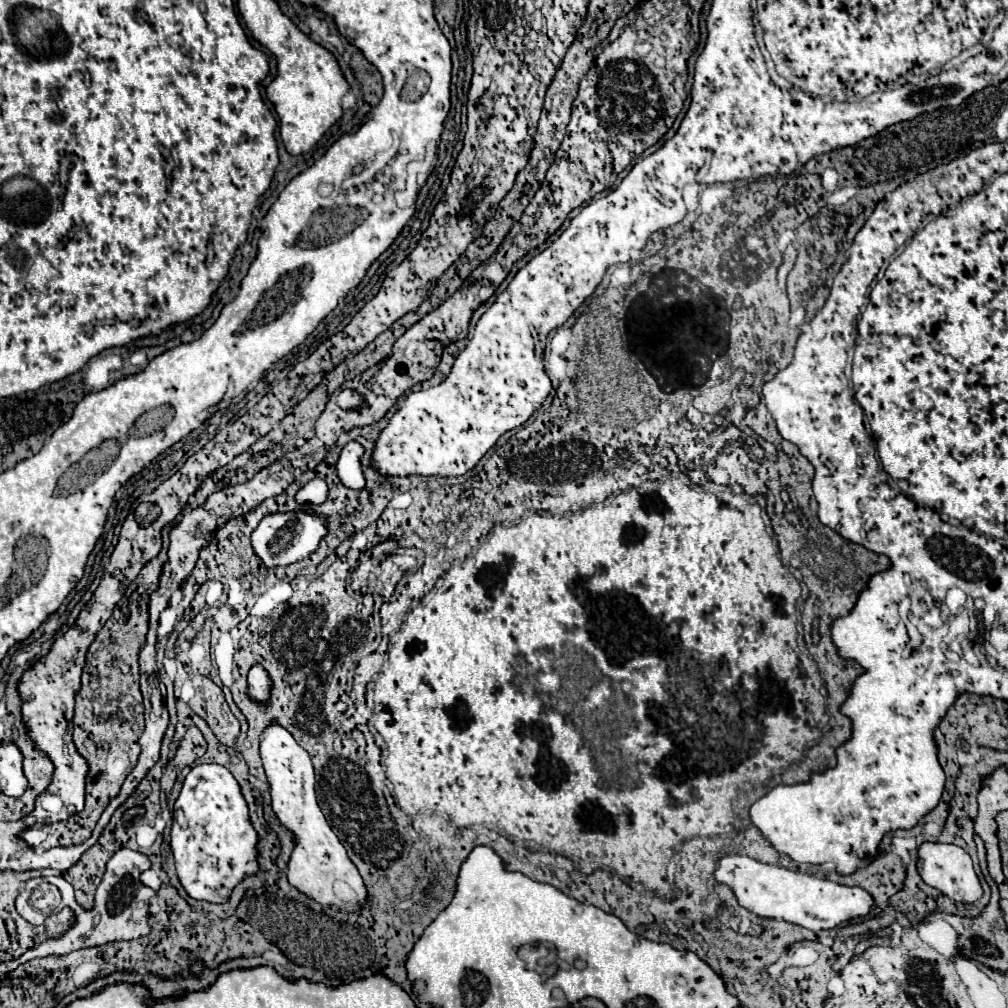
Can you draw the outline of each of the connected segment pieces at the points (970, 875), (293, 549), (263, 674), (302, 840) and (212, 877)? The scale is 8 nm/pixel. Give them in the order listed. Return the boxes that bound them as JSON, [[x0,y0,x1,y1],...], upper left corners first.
[[918,842,982,902],[252,510,326,568],[248,664,270,702],[260,724,368,912],[170,764,258,904]]

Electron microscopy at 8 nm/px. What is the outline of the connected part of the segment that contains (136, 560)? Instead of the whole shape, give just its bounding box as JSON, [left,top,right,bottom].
[20,516,164,822]

